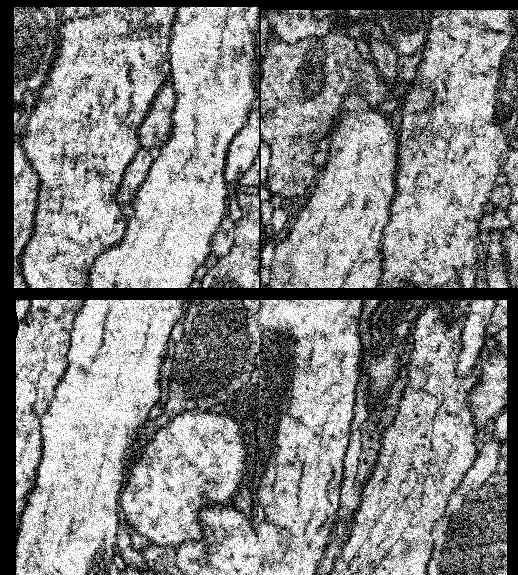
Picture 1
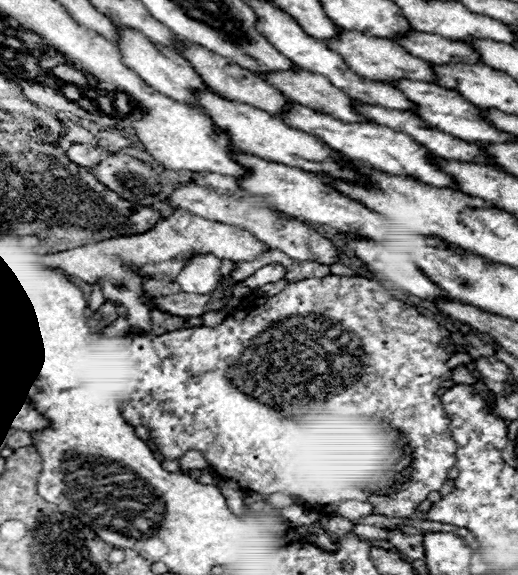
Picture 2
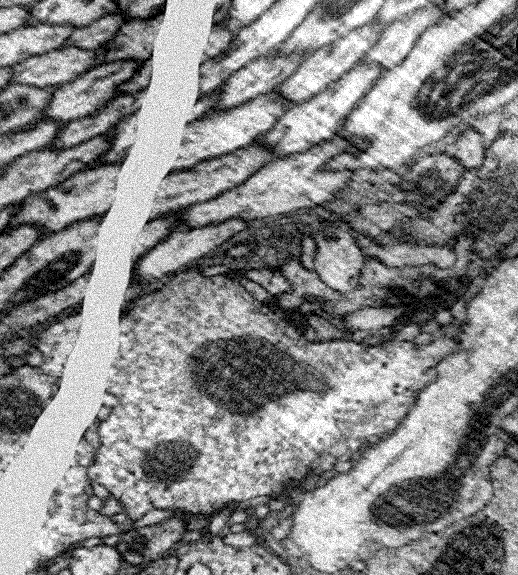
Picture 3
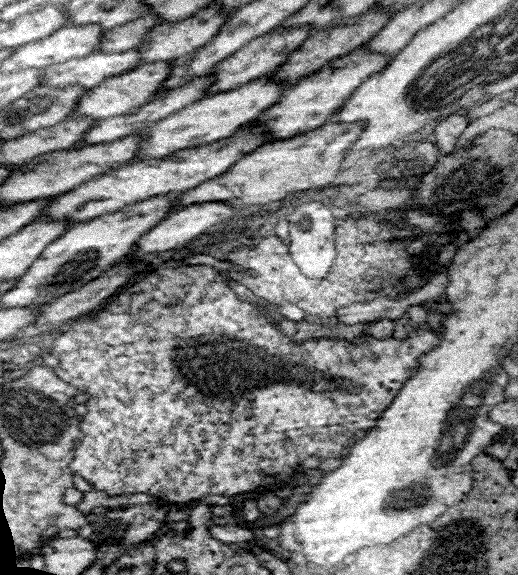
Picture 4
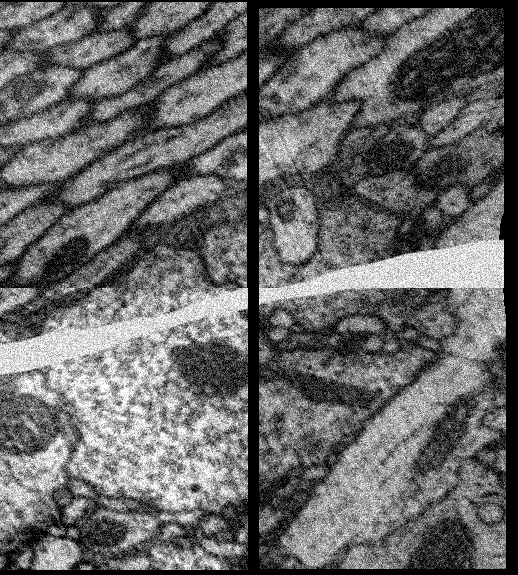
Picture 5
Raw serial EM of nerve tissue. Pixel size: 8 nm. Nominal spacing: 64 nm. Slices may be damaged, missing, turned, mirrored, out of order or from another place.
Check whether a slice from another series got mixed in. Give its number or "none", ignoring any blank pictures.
1

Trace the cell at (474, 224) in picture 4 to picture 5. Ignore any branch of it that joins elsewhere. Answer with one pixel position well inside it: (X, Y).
(455, 202)

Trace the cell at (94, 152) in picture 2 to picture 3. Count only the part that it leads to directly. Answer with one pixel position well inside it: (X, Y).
(470, 151)

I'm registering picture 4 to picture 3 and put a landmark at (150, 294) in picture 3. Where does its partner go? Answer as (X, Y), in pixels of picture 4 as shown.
(129, 286)

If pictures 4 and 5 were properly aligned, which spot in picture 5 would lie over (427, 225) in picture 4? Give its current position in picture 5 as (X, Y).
(409, 212)

